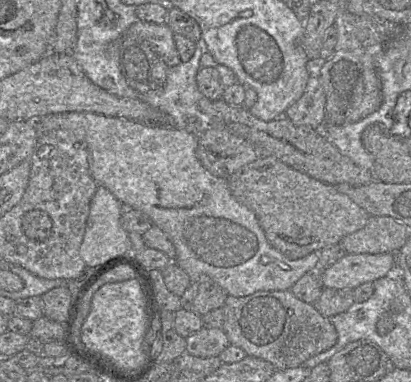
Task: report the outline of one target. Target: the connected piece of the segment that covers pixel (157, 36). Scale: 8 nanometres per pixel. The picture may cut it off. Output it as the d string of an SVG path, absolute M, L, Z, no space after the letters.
M140 20L129 27L124 34L124 39L141 39L148 42L151 49L169 67L174 67L181 63L174 35L172 29L166 24L149 23Z

